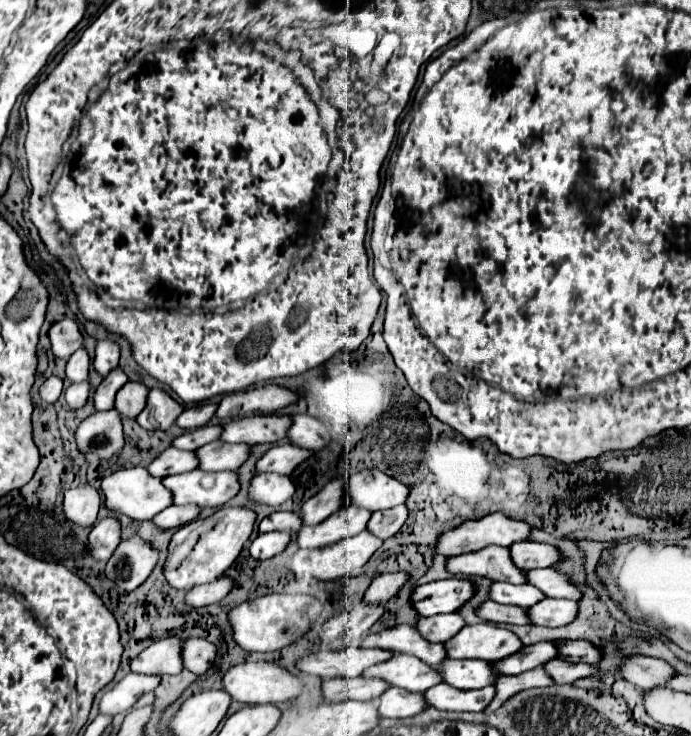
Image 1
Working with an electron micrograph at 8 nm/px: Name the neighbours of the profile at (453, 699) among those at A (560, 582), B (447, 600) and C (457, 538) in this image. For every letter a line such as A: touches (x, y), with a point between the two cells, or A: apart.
A: apart
B: apart
C: apart

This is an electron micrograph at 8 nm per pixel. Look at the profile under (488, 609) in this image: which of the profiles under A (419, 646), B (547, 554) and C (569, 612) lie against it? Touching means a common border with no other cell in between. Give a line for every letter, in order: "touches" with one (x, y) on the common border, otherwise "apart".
A: apart
B: apart
C: touches (528, 616)

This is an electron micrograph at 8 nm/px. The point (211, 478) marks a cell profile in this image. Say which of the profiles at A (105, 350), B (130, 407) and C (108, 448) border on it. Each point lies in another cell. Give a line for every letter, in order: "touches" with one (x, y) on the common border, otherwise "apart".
A: apart
B: apart
C: apart

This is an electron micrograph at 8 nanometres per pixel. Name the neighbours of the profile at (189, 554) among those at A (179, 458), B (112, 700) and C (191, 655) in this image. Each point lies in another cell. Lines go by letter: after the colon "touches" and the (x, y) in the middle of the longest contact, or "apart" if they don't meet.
A: apart
B: apart
C: apart

